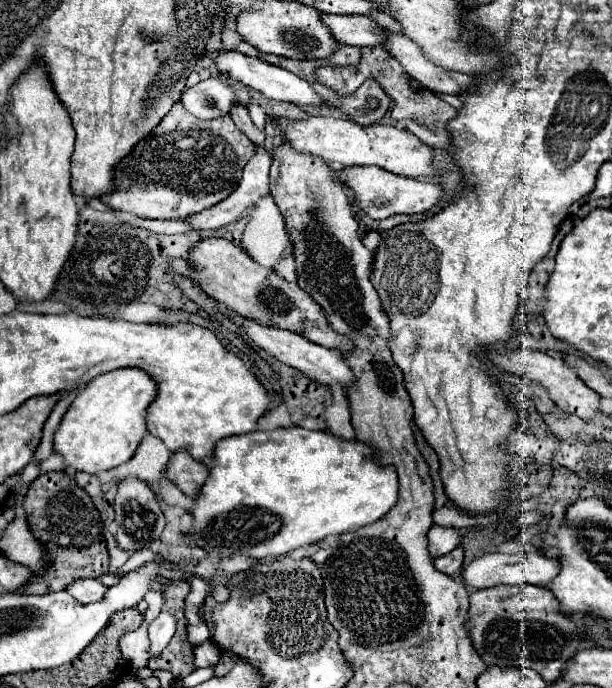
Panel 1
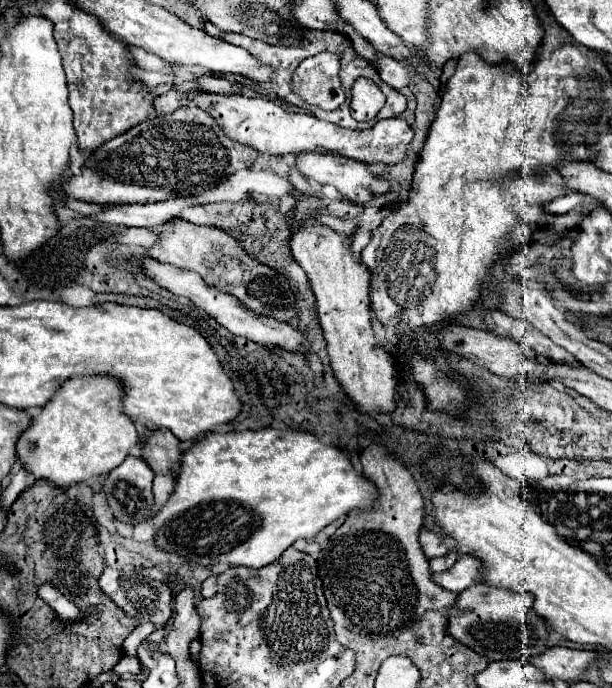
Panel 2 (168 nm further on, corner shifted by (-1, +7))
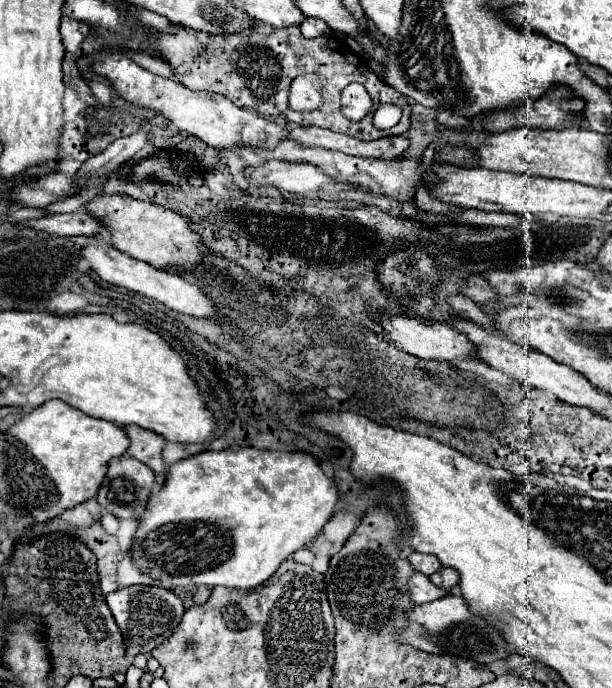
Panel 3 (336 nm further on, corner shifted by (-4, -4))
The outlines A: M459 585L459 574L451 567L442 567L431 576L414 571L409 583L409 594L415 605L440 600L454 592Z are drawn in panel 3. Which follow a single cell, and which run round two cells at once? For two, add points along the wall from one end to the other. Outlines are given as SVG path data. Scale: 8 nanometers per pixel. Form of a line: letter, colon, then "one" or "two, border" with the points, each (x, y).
A: two, border (429, 576), (437, 585), (452, 591)

